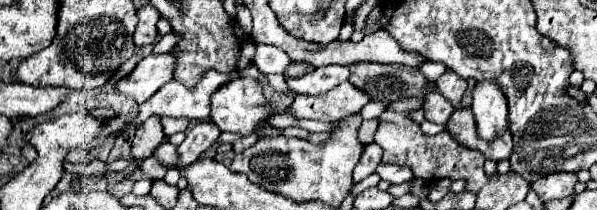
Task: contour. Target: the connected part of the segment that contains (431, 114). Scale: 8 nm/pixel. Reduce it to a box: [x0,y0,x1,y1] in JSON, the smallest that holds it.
[424,86,454,126]

